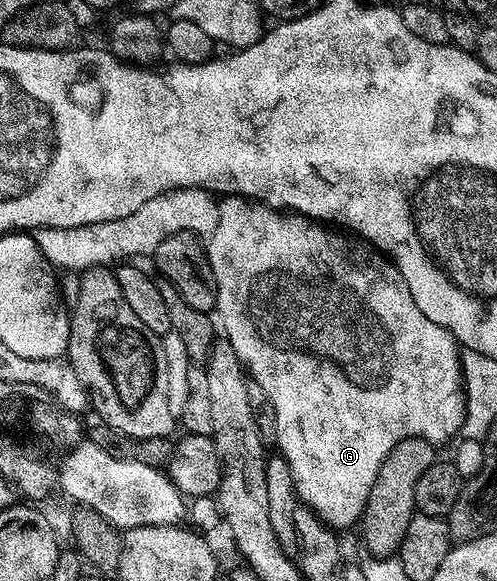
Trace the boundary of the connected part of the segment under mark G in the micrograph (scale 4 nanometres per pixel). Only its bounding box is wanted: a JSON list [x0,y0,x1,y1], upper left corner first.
[207,195,464,529]

